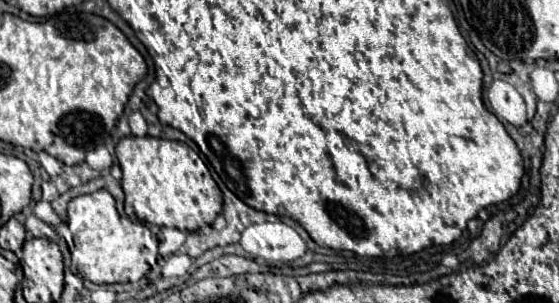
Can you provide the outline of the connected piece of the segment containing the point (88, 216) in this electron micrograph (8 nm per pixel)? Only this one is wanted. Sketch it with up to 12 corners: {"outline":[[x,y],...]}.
{"outline":[[106,189],[63,221],[74,265],[96,285],[134,283],[158,263],[158,239],[116,211]]}

